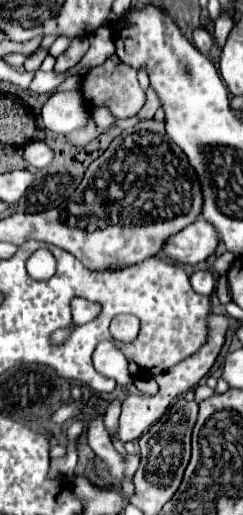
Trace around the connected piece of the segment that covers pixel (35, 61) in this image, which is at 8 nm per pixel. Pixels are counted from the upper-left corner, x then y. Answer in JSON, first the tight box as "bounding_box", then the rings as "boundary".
{"bounding_box":[24,49,47,72],"boundary":[[[41,49],[41,51],[37,51],[37,53],[33,53],[27,61],[24,63],[24,69],[27,72],[37,71],[41,67],[41,63],[43,63],[43,59],[45,59],[45,55],[47,55],[47,51],[45,49]]]}

